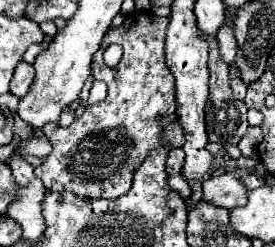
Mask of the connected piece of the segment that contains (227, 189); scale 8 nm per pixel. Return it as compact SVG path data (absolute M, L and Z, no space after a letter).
M229 169L223 175L207 179L203 183L203 199L225 209L235 209L243 203L247 203L247 187L241 183L241 177L245 175L245 169Z

